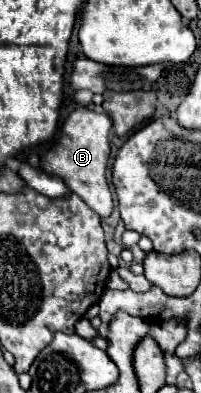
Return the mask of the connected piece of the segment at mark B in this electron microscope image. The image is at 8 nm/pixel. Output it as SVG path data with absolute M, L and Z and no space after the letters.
M76 108L62 124L60 134L56 136L56 144L46 150L40 158L40 168L48 174L56 174L64 180L68 190L76 192L98 216L106 218L112 212L112 194L106 182L106 164L110 154L108 132L112 128L112 120L102 111L90 108Z

